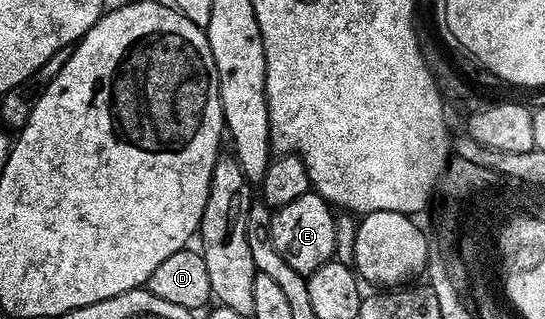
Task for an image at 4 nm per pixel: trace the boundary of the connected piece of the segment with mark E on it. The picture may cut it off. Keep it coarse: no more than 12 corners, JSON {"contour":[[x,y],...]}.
{"contour":[[310,192],[272,211],[279,255],[308,276],[336,252],[330,203]]}

